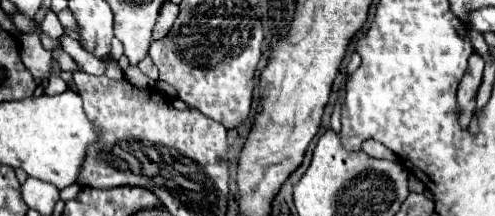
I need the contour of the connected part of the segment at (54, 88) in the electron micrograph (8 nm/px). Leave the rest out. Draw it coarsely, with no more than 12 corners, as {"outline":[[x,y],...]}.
{"outline":[[54,59],[53,73],[45,94],[61,94],[67,90],[66,82],[57,74],[60,71]]}

